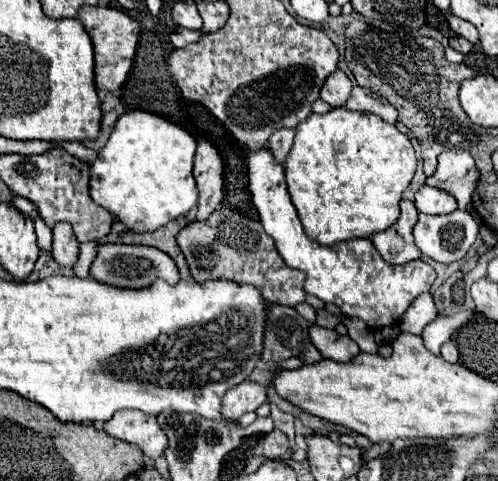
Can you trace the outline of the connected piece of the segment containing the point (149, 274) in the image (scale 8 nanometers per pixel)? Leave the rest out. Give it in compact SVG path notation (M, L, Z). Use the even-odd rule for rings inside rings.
M124 244L98 246L96 258L90 266L90 278L94 278L96 282L114 286L114 288L130 288L130 290L148 288L158 278L166 280L168 284L178 284L180 282L178 268L176 268L174 260L168 254L164 254L158 248L150 248L150 246L124 246ZM110 256L116 256L116 258L110 258Z

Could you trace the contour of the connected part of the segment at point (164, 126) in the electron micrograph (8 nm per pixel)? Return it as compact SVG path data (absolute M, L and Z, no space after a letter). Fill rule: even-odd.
M130 110L116 120L108 142L104 144L104 148L98 152L98 158L90 166L90 198L98 206L104 206L128 230L154 232L166 222L184 216L196 204L198 190L192 176L194 152L196 152L196 138L190 136L180 126L150 112Z

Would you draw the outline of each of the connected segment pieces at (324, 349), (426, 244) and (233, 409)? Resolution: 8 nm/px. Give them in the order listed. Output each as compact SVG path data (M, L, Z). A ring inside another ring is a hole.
M314 324L310 326L308 334L312 338L312 344L320 350L324 358L332 358L336 362L348 362L356 354L360 354L360 348L354 340L350 340L348 336L338 336L334 330Z
M456 210L444 216L418 214L418 222L414 226L414 240L416 240L416 246L422 250L422 254L438 262L454 262L454 260L462 260L468 254L468 250L474 246L480 234L480 226L482 226L480 220L476 220L472 214L464 210Z
M244 380L222 396L222 414L238 420L242 414L254 412L262 402L266 402L266 386Z

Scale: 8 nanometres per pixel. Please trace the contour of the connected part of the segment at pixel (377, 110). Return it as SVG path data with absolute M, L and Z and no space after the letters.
M354 86L352 88L352 94L350 94L348 102L346 102L346 108L348 110L356 110L356 112L376 114L388 124L396 124L398 122L398 110L386 98L380 98L378 94L374 94L368 88L362 88L362 86Z

